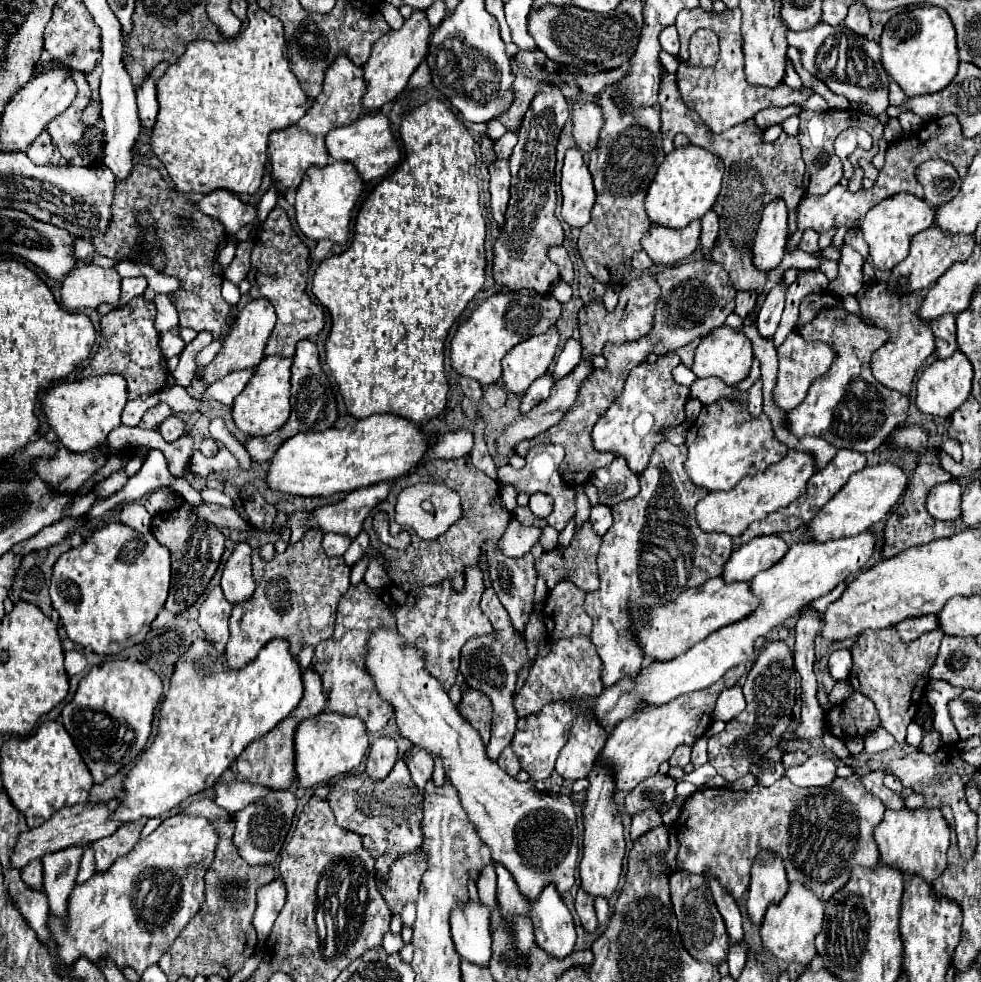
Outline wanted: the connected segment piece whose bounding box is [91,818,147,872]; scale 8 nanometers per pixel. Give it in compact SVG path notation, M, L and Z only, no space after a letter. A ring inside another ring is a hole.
M147 818L135 820L135 822L125 822L121 828L117 828L115 834L103 838L103 840L95 840L91 844L93 852L95 852L95 872L105 872L119 856L129 854L129 850L133 850L133 846L139 842L139 834L145 826Z

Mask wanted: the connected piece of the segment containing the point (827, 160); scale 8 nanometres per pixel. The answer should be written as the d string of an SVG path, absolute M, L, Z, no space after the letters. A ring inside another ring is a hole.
M805 110L799 114L799 120L801 120L801 126L799 126L799 142L801 142L801 150L803 150L803 160L805 160L805 178L803 178L803 184L805 184L805 190L807 194L825 194L829 192L835 184L839 184L839 180L843 178L843 172L841 172L841 160L839 156L835 154L835 148L833 148L833 142L835 138L847 130L849 126L861 126L863 130L867 130L871 136L873 136L873 154L877 154L877 140L883 136L883 124L875 118L875 116L869 116L869 114L863 114L863 112L853 112L853 110L827 110L827 112L811 112L811 110Z

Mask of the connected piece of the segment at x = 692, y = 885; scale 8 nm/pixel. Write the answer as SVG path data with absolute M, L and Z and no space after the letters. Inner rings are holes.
M675 870L671 874L669 882L671 882L671 902L673 902L675 916L679 920L683 944L687 946L689 954L693 958L697 958L699 962L711 962L711 964L719 966L721 962L727 960L729 936L725 930L725 922L713 902L711 892L699 892L701 888L705 888L705 878L687 874L685 870Z

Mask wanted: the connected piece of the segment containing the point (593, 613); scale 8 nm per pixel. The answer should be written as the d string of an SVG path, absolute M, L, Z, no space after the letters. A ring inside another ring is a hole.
M661 442L659 446L655 446L647 468L639 474L641 492L635 498L613 506L613 526L603 536L603 544L597 554L601 586L599 586L599 590L589 592L585 598L585 604L583 604L585 612L589 612L589 616L593 618L591 640L603 660L603 686L611 686L625 674L637 674L637 670L641 668L641 662L643 662L641 648L637 646L637 638L629 624L627 602L649 604L649 606L661 604L661 602L671 602L683 590L701 586L709 578L721 576L721 566L725 560L729 560L729 554L733 550L733 540L727 534L705 534L697 526L695 504L707 492L701 492L699 486L693 486L693 482L685 474L685 470L683 470L685 458L687 458L685 444L675 446L675 444Z

